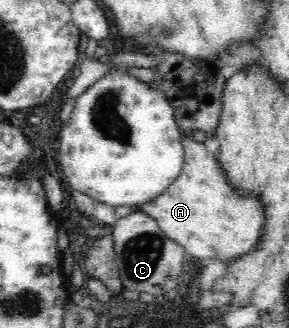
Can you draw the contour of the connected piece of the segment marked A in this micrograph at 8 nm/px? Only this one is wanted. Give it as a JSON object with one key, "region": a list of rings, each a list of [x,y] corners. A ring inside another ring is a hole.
{"region":[[[181,131],[184,147],[183,166],[171,185],[155,199],[137,207],[157,221],[159,229],[176,241],[189,259],[219,259],[224,263],[235,261],[251,253],[260,243],[264,225],[264,204],[255,193],[237,192],[228,182],[216,155],[205,150],[205,144]]]}

